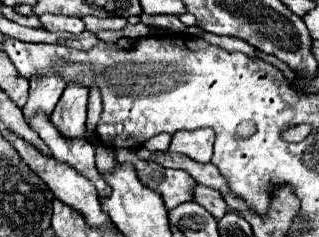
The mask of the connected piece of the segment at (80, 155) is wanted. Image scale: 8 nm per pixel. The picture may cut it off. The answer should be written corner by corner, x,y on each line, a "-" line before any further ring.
38,112
30,122
30,128
38,132
38,136
44,140
44,144
50,148
52,156
68,162
72,168
76,168
82,176
86,176
100,194
110,194
110,188
104,184
102,174
96,168
94,160
94,148
88,140
66,140
54,124
50,124
50,118
42,112

